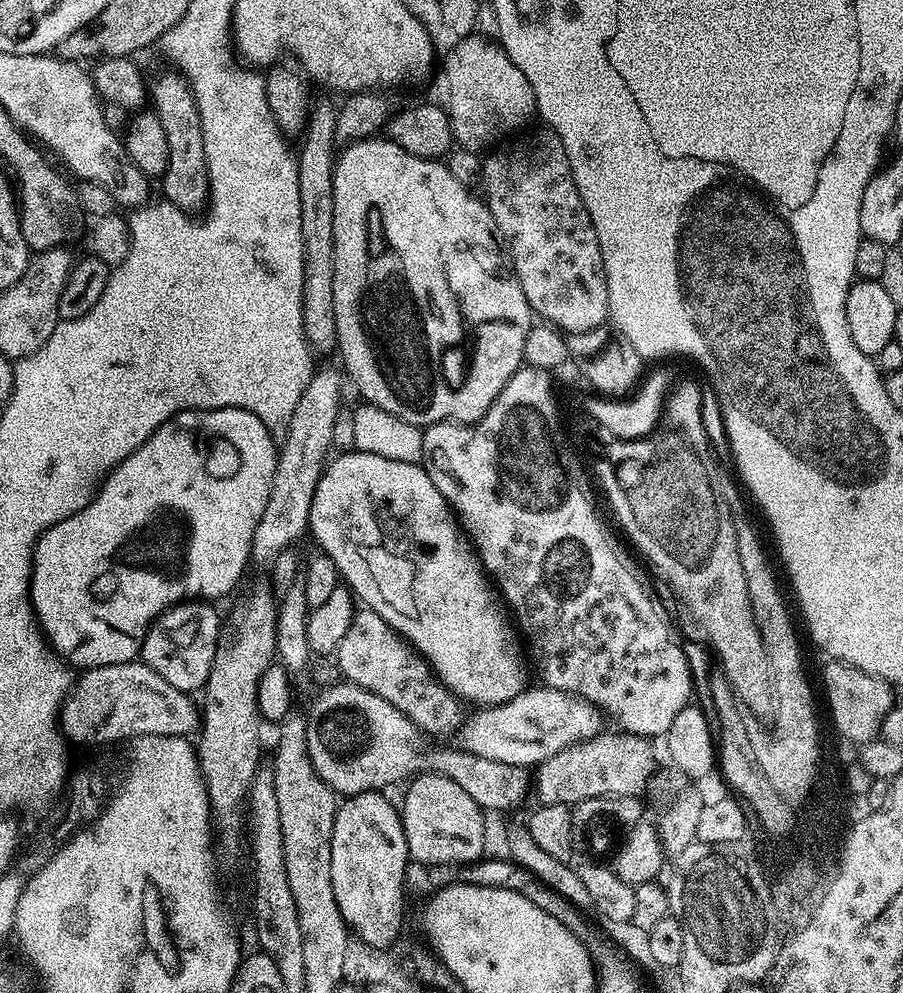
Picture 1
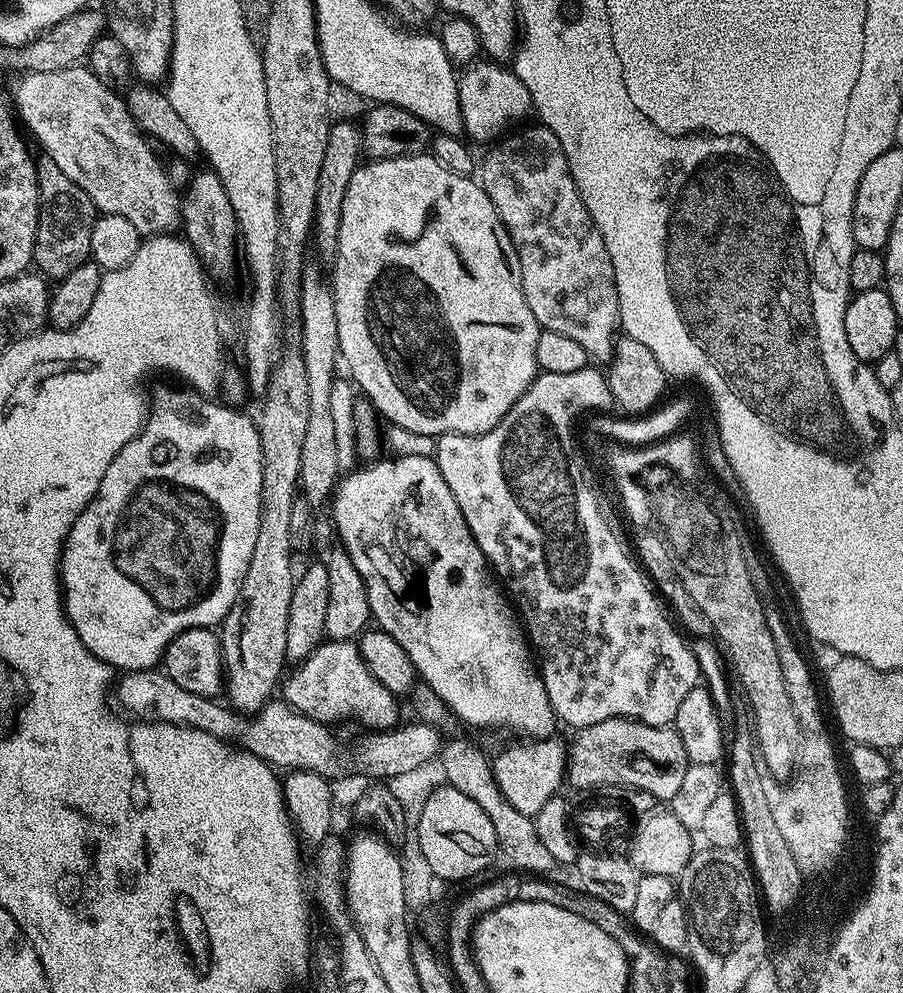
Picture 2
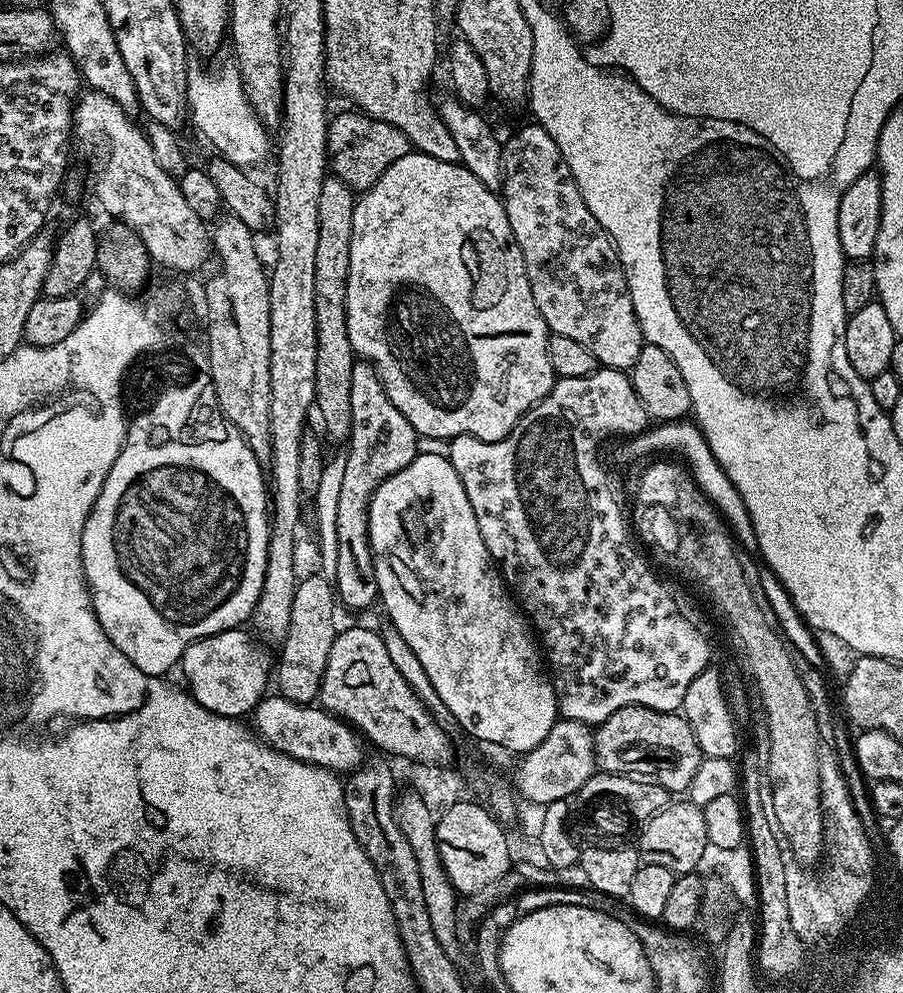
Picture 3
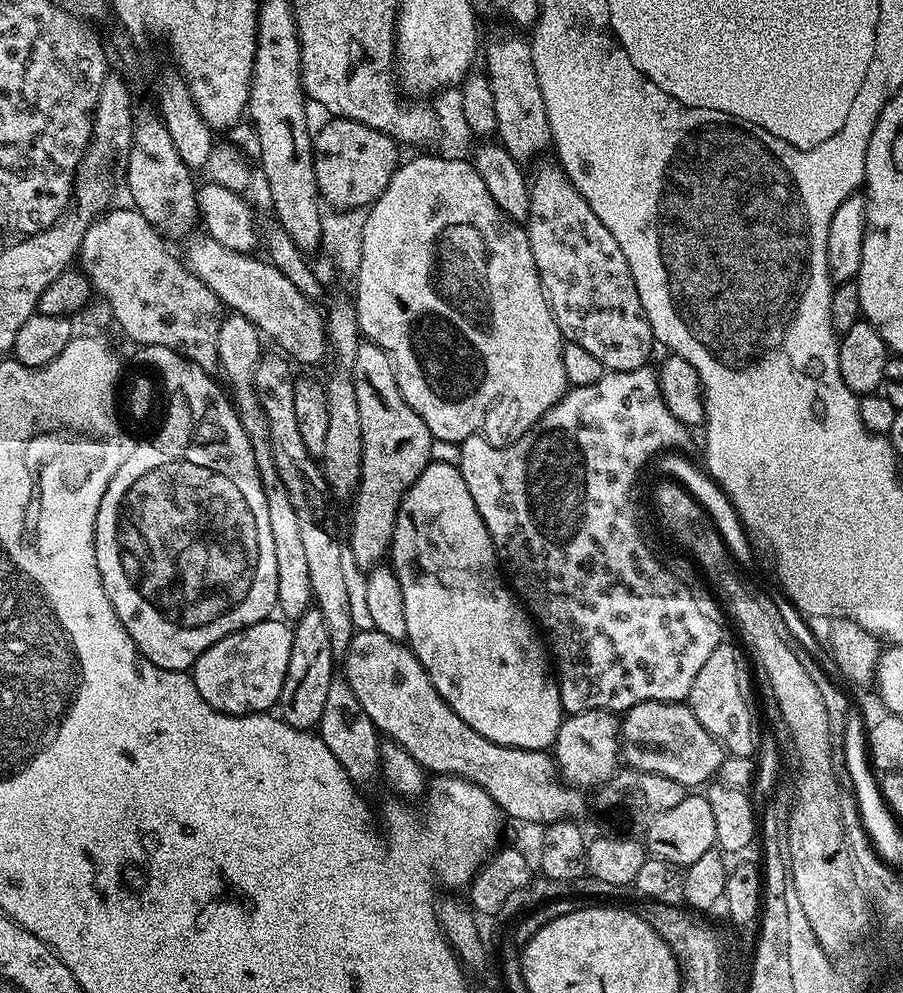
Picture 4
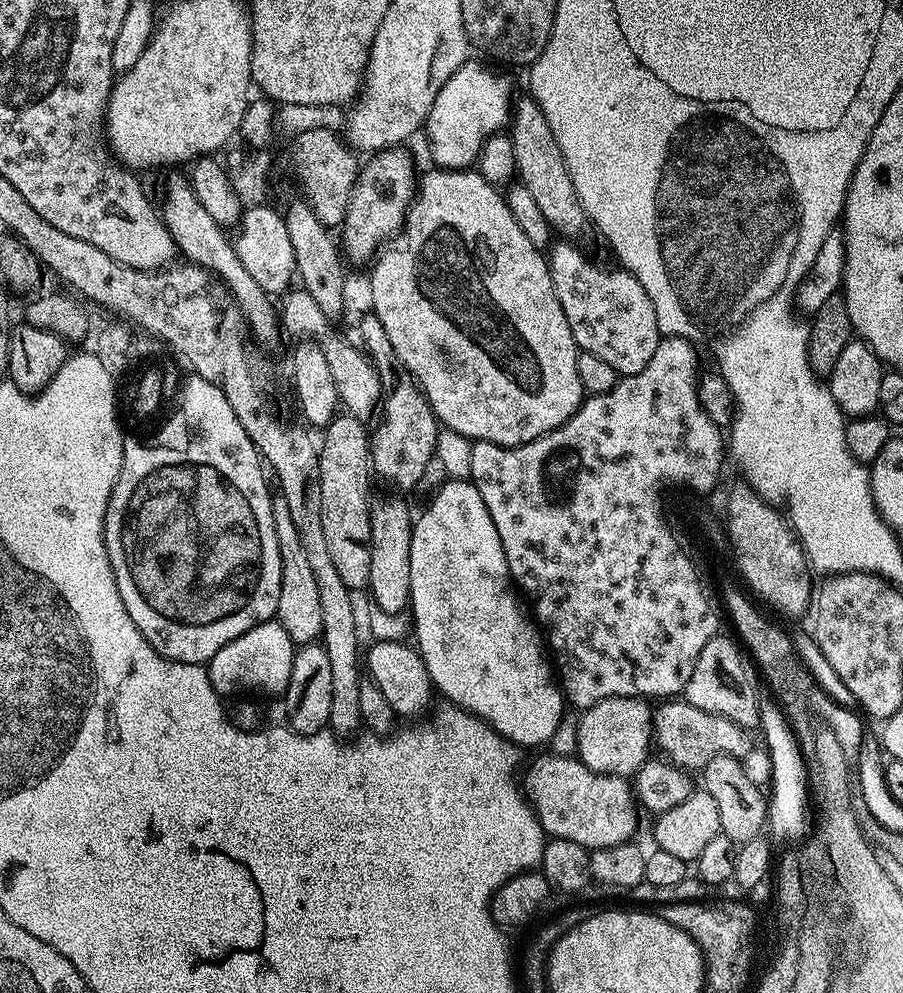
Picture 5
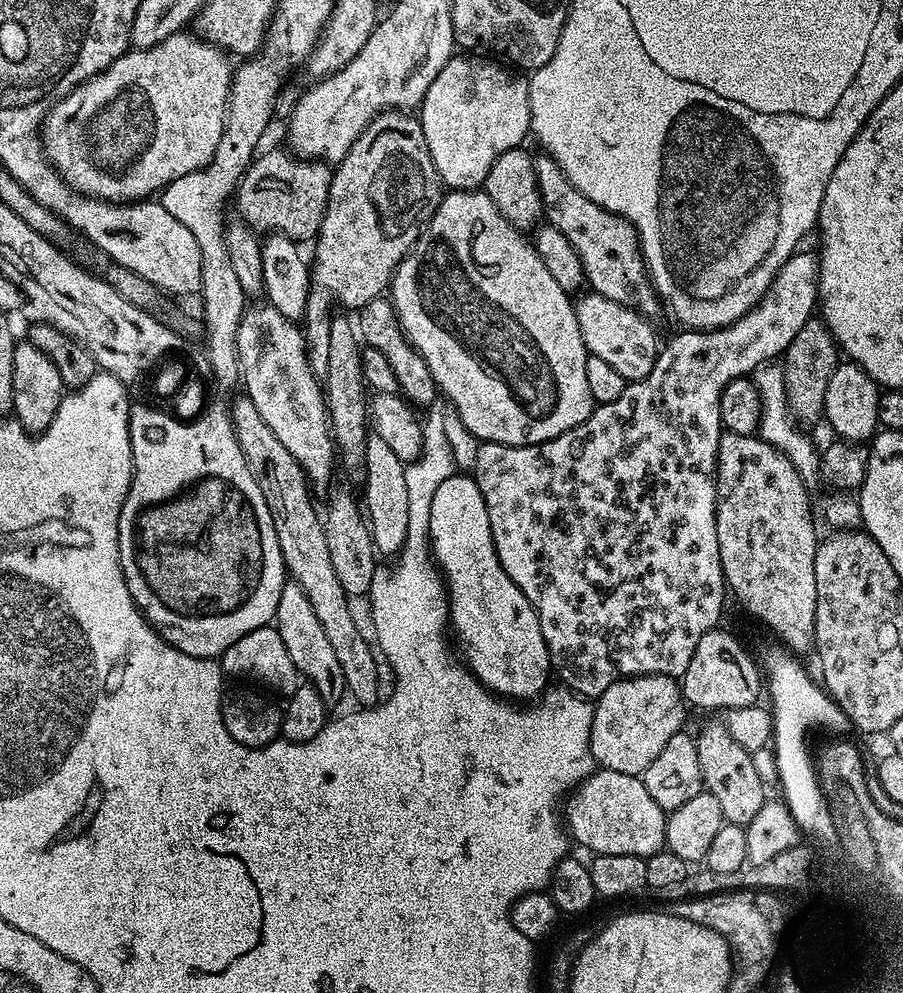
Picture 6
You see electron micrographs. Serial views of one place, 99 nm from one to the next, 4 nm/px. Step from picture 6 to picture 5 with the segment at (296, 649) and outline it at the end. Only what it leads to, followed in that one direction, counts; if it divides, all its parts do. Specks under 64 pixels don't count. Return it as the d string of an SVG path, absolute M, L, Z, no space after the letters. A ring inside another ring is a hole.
M273 495L272 517L274 534L278 538L278 558L282 562L282 582L278 590L278 610L274 619L282 626L282 630L286 630L286 634L290 634L293 645L319 641L322 636L322 601L318 598L318 582L314 582L306 546L302 546L300 531L294 518L290 518L290 506L286 506L284 496Z

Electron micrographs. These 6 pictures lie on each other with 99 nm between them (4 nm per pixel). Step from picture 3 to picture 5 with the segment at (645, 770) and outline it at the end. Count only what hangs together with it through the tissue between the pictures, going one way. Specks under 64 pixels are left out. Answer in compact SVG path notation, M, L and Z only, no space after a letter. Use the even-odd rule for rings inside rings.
M668 698L661 708L657 707L652 714L652 734L655 747L661 748L663 759L678 768L685 770L703 770L710 758L715 756L734 756L743 758L750 754L754 746L753 733L749 729L730 722L718 714L698 710L698 706L689 704L683 698Z

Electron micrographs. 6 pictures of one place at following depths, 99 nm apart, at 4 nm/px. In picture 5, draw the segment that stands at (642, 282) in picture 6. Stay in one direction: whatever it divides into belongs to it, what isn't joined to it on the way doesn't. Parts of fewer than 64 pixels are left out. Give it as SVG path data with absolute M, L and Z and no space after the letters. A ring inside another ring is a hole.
M531 95L515 101L510 121L510 139L512 153L516 163L516 176L519 183L530 190L530 198L538 202L538 210L546 218L549 229L564 238L577 238L584 232L586 217L584 207L576 199L574 182L566 170L566 162L562 158L562 150L558 150L554 130L550 130L550 122L542 114L538 102Z

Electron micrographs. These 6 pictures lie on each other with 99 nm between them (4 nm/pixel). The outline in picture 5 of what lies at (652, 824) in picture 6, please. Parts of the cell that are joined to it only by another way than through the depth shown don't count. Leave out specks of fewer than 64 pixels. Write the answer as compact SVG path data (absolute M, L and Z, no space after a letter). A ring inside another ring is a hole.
M547 755L538 757L528 769L525 767L524 776L522 772L522 791L545 833L557 840L578 842L578 846L589 850L629 843L635 837L632 835L636 832L636 812L638 813L633 785L623 776L598 774L587 768L579 758L571 755Z

